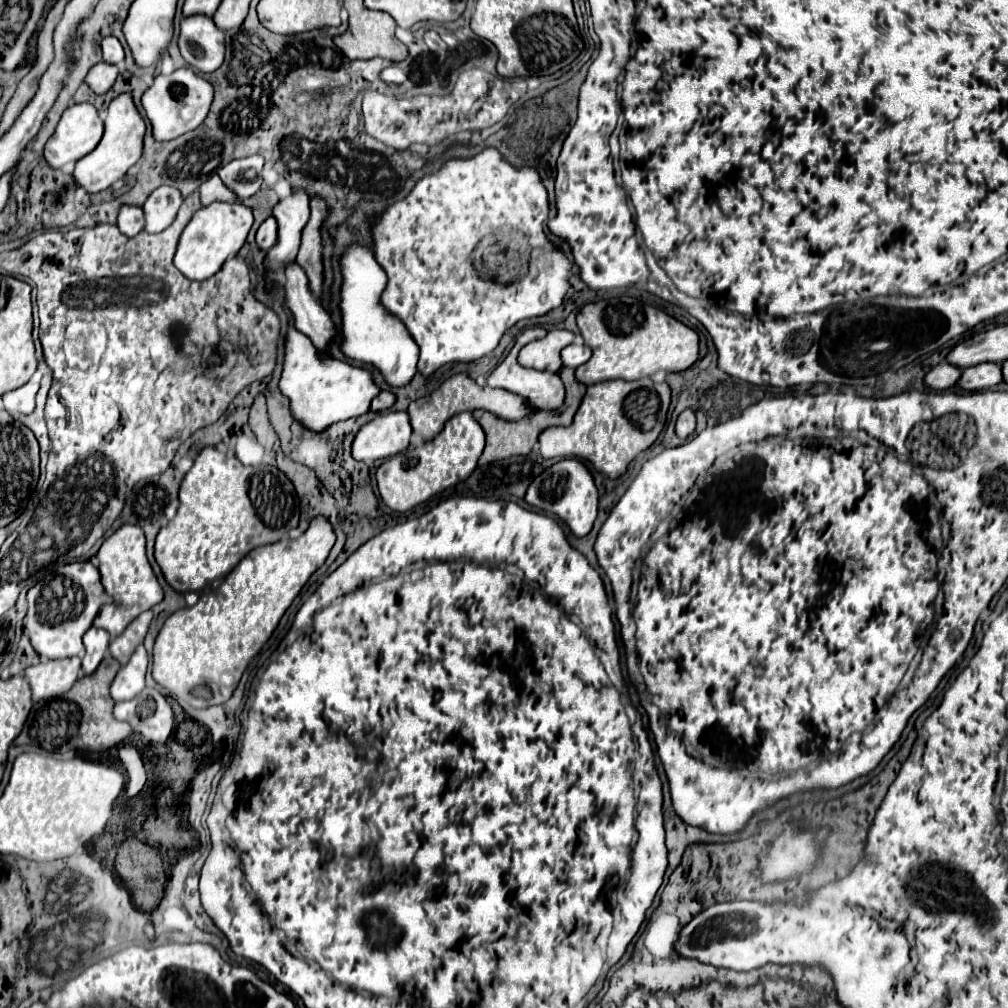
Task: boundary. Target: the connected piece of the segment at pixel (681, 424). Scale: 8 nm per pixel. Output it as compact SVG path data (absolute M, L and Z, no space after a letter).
M686 408L680 416L678 416L678 422L676 422L676 434L680 438L688 438L696 428L696 414L692 408Z

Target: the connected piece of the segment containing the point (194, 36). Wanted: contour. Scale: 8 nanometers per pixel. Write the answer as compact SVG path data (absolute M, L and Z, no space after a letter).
M210 16L182 18L178 46L184 60L200 72L214 72L224 62L224 32Z

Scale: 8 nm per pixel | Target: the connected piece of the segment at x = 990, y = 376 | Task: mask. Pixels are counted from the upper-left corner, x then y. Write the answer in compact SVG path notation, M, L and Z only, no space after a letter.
M982 362L982 364L976 364L972 368L966 368L962 372L958 386L964 390L988 390L988 388L998 386L1000 382L1002 382L1000 364Z

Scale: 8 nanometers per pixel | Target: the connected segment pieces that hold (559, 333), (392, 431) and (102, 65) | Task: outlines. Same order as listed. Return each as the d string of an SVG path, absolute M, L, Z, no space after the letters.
M550 330L542 340L526 344L518 354L518 364L534 370L558 372L562 368L560 350L572 344L574 334L568 330Z
M384 412L360 428L352 444L352 456L362 462L396 456L408 448L410 434L408 412Z
M98 62L96 66L90 68L88 76L86 76L86 84L96 92L96 94L104 94L112 88L112 84L118 78L118 66L108 64L108 62Z

